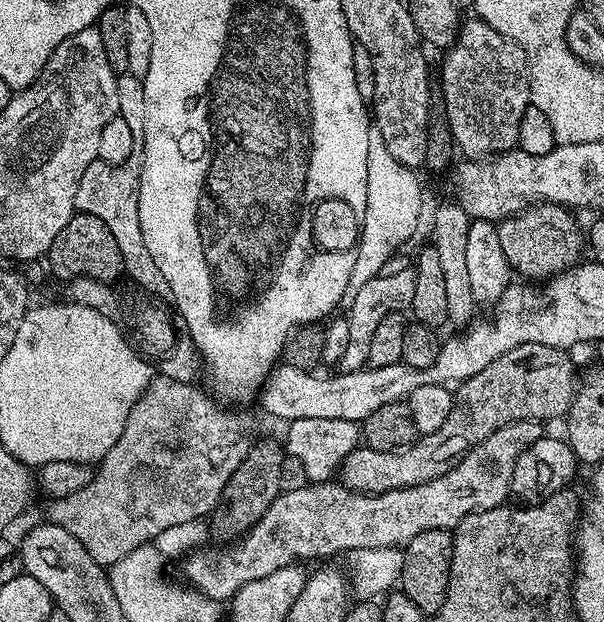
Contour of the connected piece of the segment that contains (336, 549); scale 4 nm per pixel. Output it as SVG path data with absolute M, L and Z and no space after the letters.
M539 421L510 423L494 431L490 439L478 443L478 447L471 449L445 473L438 475L438 479L430 479L430 483L414 487L402 487L385 493L360 493L357 489L349 489L347 485L329 479L319 483L304 483L301 489L285 488L280 496L270 503L266 515L258 519L258 523L249 533L243 534L231 544L234 546L230 549L212 554L204 553L205 551L191 554L183 562L184 573L188 576L187 584L199 593L205 593L214 602L228 603L246 583L254 583L254 579L266 579L266 575L274 575L274 571L299 561L332 557L335 553L346 555L354 549L398 549L408 545L414 535L422 535L422 531L455 530L460 521L466 519L466 515L476 513L480 509L493 509L509 500L514 463L518 463L518 455L522 455L522 451L526 451L530 443L545 436L545 433L545 426Z

